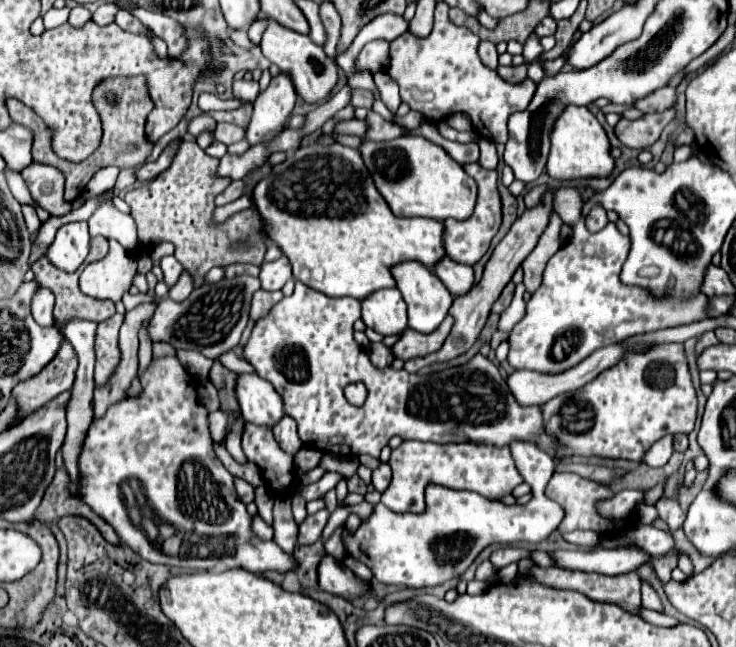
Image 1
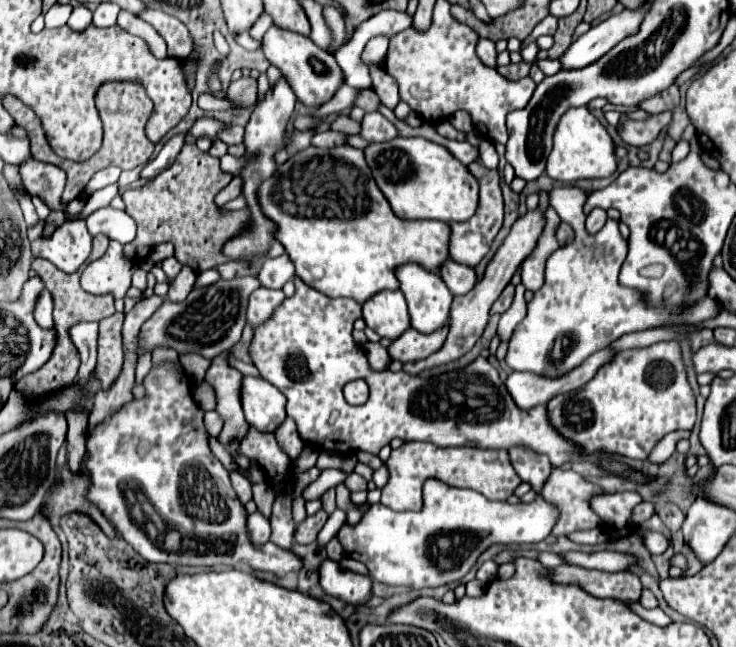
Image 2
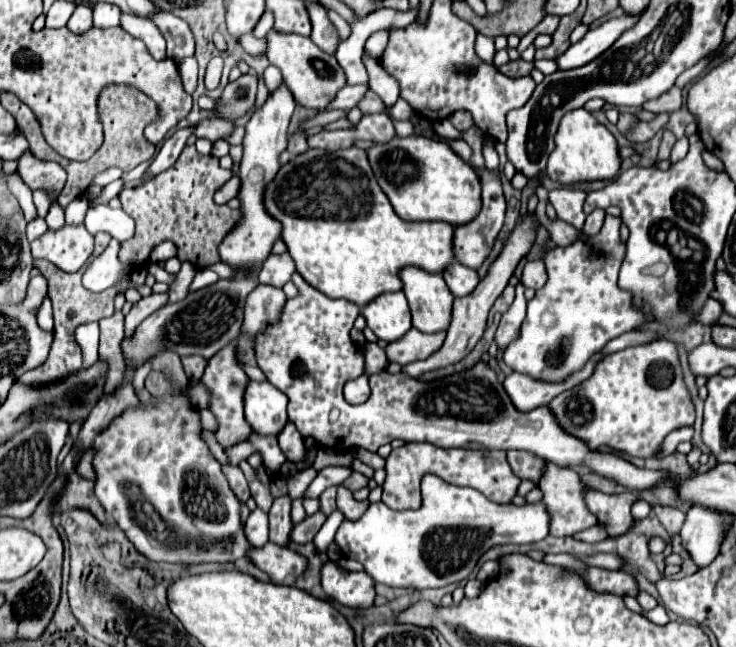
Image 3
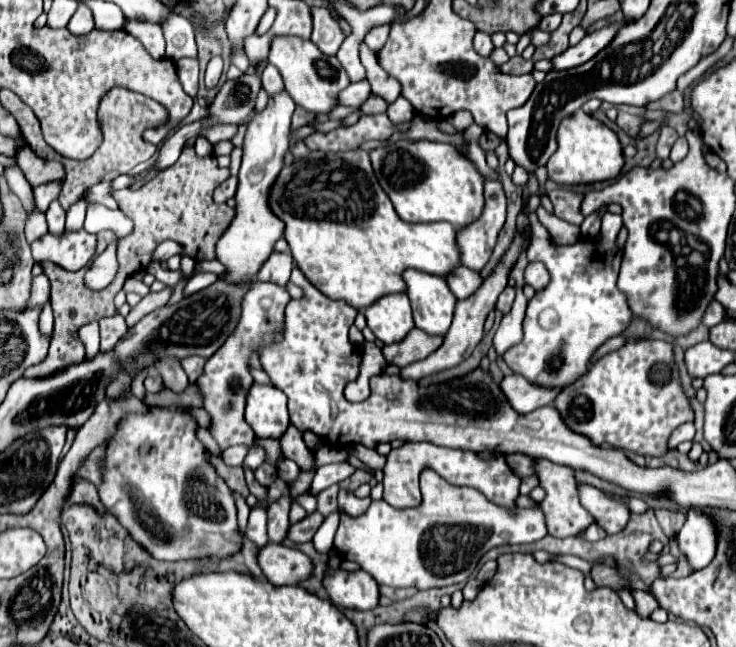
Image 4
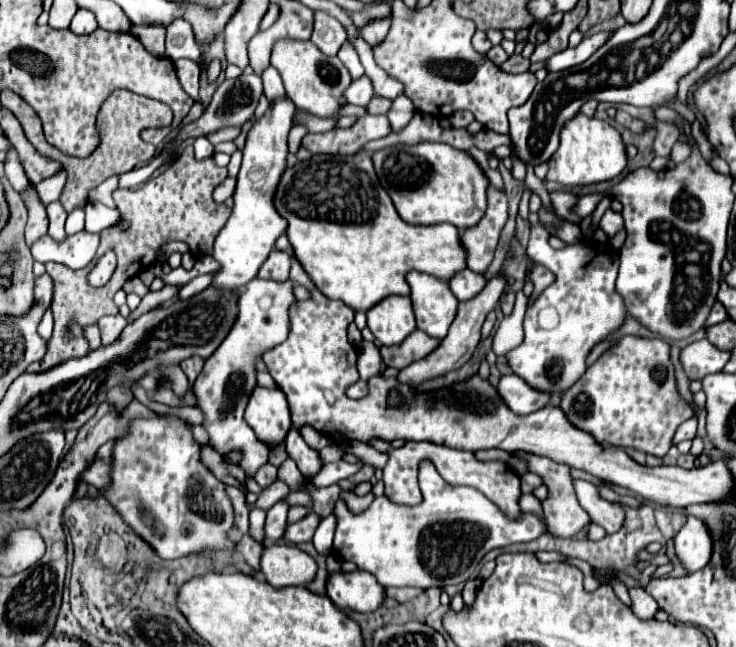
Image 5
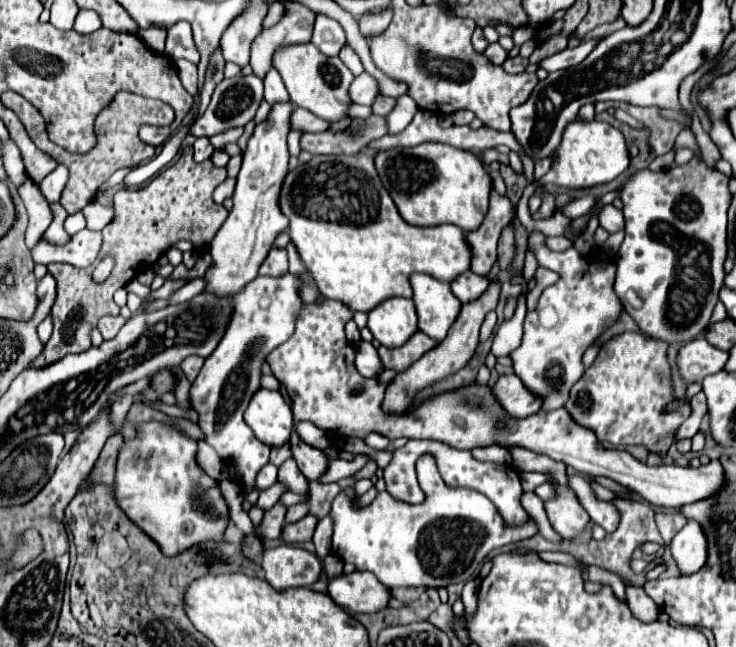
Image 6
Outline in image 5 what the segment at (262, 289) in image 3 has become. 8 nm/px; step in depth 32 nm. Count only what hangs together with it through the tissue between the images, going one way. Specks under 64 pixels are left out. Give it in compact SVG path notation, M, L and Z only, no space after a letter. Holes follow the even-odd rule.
M256 278L252 280L248 286L244 286L244 290L238 294L238 316L228 332L228 336L222 340L220 348L216 348L216 352L206 360L200 376L196 378L194 386L192 386L192 394L196 396L196 406L202 410L204 414L204 430L210 436L210 444L224 456L230 452L240 452L242 460L240 460L240 468L244 470L246 478L254 478L254 474L258 472L260 466L264 466L268 462L268 454L270 448L266 444L262 444L256 436L254 430L244 422L244 410L246 404L250 400L250 392L254 392L256 388L256 362L262 358L264 352L272 350L274 346L282 344L288 338L290 332L290 306L296 302L294 296L294 282L288 278L284 282L276 282L276 280L262 280Z

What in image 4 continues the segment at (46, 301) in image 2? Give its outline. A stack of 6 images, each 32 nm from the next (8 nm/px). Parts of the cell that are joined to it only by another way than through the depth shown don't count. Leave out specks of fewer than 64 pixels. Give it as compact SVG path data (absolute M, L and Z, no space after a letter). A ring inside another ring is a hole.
M46 304L42 314L40 314L40 332L44 336L52 334L52 308L50 308L50 304Z

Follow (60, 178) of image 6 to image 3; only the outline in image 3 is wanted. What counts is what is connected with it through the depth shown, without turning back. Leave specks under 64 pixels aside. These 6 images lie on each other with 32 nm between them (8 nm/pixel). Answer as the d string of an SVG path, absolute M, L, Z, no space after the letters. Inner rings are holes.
M34 190L34 204L38 208L38 214L46 216L46 212L50 208L50 192L46 192L46 190Z

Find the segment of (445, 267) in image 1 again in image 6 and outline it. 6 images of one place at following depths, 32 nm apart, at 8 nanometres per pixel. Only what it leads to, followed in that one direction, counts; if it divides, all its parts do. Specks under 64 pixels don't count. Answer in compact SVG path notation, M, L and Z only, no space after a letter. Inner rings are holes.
M464 272L464 274L460 274L450 286L452 286L454 296L456 296L462 304L468 304L468 302L472 302L472 300L478 300L478 298L488 290L488 284L490 284L488 278L476 276L474 272Z

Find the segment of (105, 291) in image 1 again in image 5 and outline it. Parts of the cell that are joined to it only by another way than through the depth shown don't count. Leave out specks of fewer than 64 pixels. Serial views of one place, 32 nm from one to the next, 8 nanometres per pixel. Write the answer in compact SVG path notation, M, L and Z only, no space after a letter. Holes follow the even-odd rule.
M106 252L106 254L96 262L96 266L92 268L92 272L88 274L90 284L92 284L92 286L104 286L104 284L110 280L114 268L116 268L116 256L114 256L114 252Z

